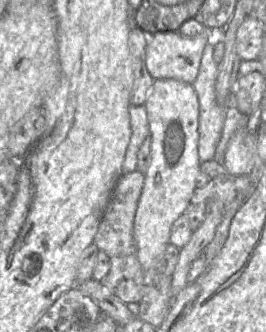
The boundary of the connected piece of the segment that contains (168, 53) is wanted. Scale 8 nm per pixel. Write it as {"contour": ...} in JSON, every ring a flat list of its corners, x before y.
{"contour":[[208,29,195,38,186,38,178,31,164,31,155,34,145,33,146,67,150,75,155,79,176,79,193,84,200,68,201,59,208,38]]}

